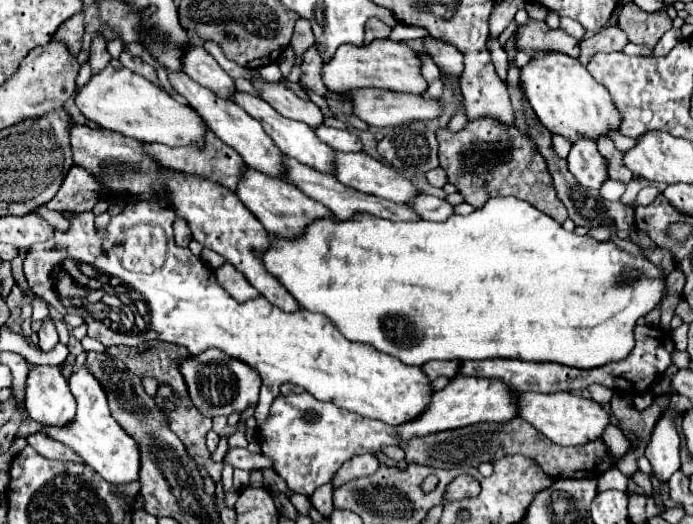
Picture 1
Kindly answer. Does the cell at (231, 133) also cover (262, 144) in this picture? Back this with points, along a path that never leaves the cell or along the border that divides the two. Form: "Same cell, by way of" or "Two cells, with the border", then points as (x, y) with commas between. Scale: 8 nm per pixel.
Same cell, by way of (246, 131)

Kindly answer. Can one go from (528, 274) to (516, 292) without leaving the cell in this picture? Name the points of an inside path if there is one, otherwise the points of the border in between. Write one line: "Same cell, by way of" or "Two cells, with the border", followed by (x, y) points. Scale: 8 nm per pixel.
Same cell, by way of (522, 284)

